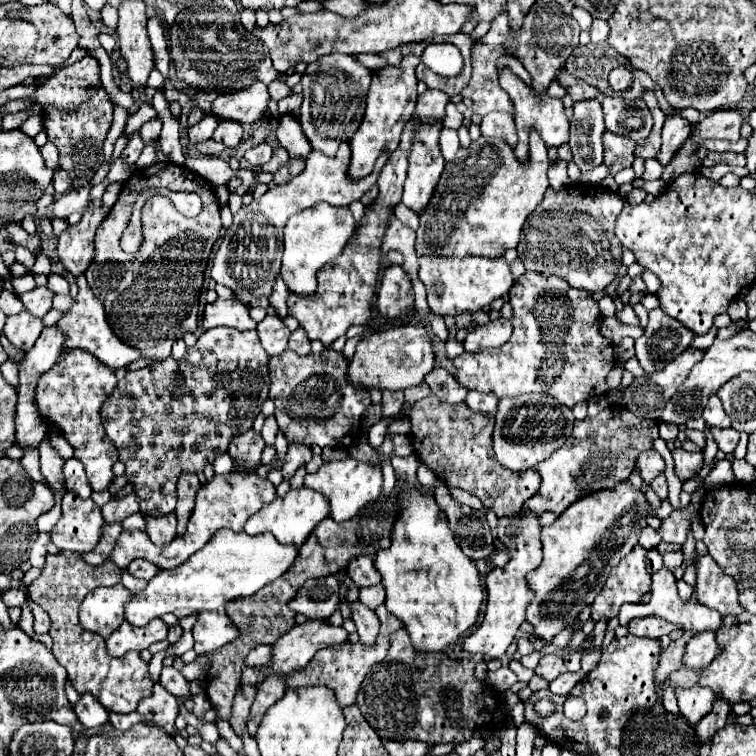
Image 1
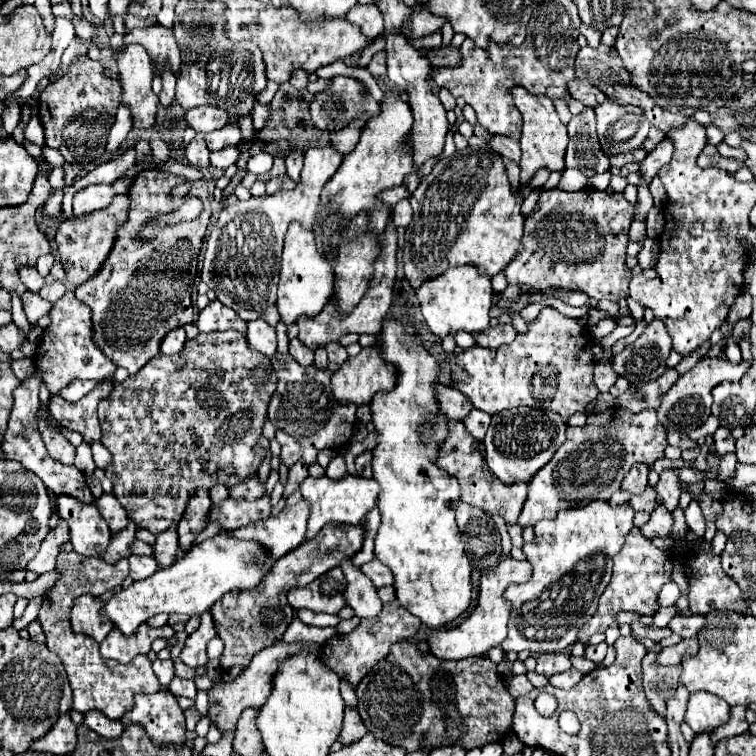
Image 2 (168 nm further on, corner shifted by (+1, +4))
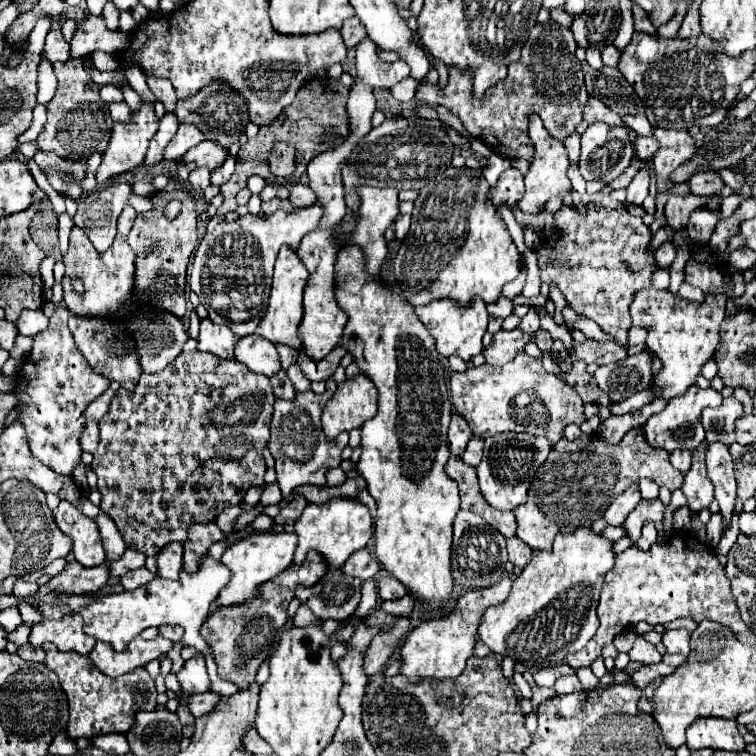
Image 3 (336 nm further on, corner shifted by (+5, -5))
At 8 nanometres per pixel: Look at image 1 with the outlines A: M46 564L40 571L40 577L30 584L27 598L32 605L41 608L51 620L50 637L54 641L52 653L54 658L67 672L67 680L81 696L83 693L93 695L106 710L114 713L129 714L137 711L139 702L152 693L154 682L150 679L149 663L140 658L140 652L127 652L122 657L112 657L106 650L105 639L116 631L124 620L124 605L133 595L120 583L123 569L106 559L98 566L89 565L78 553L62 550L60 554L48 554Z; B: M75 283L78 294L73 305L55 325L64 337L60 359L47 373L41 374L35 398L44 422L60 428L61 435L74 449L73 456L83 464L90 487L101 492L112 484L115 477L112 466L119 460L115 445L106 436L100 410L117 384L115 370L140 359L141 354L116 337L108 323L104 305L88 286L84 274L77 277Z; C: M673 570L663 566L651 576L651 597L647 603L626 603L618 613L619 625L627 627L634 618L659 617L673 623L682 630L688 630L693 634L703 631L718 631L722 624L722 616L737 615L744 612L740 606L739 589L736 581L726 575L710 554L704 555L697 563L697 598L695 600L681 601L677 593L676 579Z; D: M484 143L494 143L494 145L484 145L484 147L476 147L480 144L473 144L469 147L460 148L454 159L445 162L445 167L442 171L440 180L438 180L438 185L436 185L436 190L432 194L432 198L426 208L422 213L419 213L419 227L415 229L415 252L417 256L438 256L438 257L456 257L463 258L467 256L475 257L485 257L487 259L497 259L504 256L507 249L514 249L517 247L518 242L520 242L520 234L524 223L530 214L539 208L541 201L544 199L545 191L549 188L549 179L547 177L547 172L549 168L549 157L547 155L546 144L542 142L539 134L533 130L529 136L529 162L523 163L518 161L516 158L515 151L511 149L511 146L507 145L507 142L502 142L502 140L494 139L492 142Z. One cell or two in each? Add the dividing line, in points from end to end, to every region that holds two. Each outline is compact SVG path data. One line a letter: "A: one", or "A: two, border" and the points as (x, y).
A: two, border (119, 583), (96, 586), (78, 606), (78, 622), (84, 628), (97, 632), (104, 639)
B: two, border (60, 359), (70, 350), (79, 348), (89, 352), (114, 370)
C: two, border (696, 598), (701, 604), (715, 610), (721, 616)
D: one

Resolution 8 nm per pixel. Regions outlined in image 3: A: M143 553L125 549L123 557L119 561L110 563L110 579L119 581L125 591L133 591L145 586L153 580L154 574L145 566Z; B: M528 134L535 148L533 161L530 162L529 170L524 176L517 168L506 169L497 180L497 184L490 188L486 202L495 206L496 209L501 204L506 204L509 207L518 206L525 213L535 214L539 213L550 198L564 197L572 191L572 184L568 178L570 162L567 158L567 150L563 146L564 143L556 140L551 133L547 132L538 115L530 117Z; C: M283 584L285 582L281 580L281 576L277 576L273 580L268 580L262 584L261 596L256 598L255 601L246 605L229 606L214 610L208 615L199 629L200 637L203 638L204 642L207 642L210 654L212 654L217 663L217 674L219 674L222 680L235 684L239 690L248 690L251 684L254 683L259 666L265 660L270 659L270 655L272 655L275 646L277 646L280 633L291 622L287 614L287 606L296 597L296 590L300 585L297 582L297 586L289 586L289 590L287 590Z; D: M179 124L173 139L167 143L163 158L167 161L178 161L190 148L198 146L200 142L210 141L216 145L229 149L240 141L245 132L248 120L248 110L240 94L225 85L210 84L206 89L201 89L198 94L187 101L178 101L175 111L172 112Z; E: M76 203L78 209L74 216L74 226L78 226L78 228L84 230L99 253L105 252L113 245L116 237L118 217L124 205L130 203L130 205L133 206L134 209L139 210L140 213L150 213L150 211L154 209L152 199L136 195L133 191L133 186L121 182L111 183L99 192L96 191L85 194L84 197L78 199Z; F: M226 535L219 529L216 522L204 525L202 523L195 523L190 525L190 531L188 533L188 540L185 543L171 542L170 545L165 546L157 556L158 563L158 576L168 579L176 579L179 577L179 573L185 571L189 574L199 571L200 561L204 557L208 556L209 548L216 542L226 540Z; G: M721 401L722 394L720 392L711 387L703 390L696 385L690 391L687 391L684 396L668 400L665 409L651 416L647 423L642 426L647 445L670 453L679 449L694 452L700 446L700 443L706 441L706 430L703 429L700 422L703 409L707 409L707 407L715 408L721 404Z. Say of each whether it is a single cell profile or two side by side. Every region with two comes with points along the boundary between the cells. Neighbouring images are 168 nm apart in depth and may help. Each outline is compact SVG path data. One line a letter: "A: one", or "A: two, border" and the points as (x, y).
A: two, border (144, 567), (132, 569), (119, 580)
B: two, border (524, 176), (523, 195), (517, 202), (518, 205)
C: one
D: two, border (180, 124), (193, 124), (206, 140)
E: one
F: two, border (183, 543), (183, 557), (183, 570)
G: one

